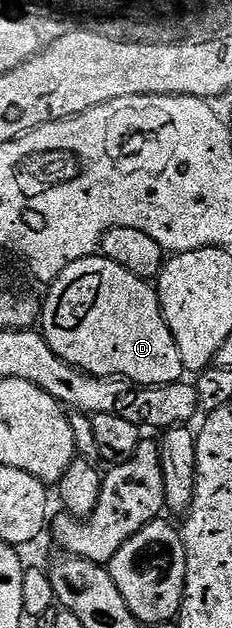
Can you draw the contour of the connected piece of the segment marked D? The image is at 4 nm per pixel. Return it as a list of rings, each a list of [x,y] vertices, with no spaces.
[[[101,254],[80,258],[80,262],[72,262],[72,266],[59,274],[47,292],[50,293],[46,300],[44,296],[40,308],[40,331],[48,346],[52,346],[54,353],[64,358],[64,362],[90,376],[121,378],[134,386],[177,384],[183,379],[180,350],[176,350],[172,330],[168,330],[162,316],[157,291],[147,281],[124,270],[124,266]]]

